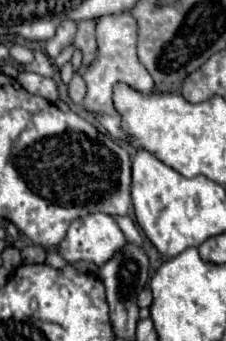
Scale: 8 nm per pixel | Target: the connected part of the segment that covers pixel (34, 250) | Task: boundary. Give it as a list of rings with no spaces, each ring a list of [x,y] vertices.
[[[40,246],[26,247],[21,251],[22,262],[25,264],[37,264],[45,262],[45,252]]]

